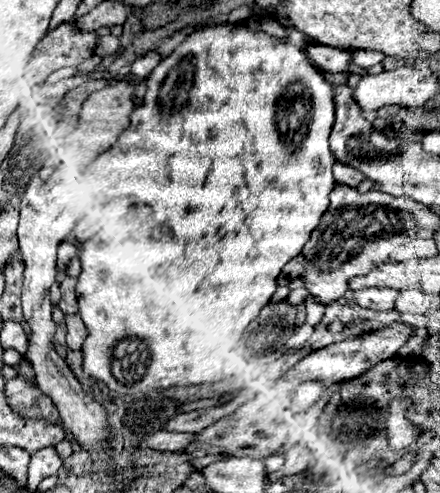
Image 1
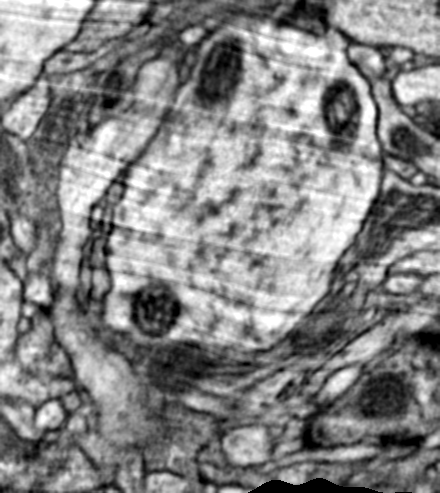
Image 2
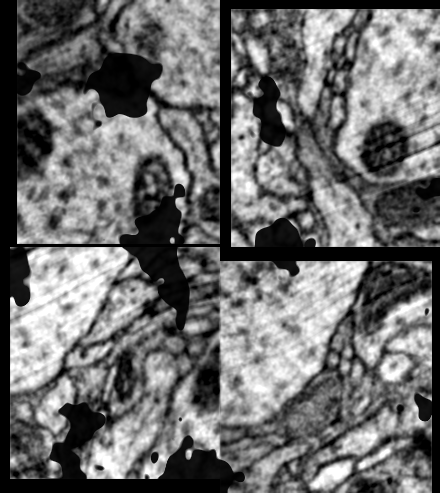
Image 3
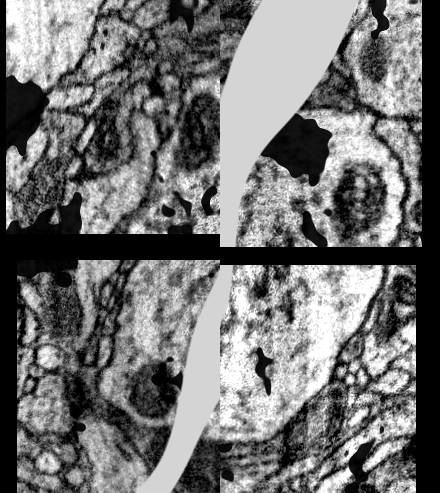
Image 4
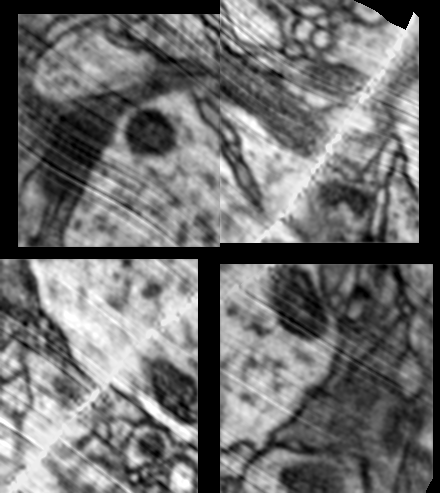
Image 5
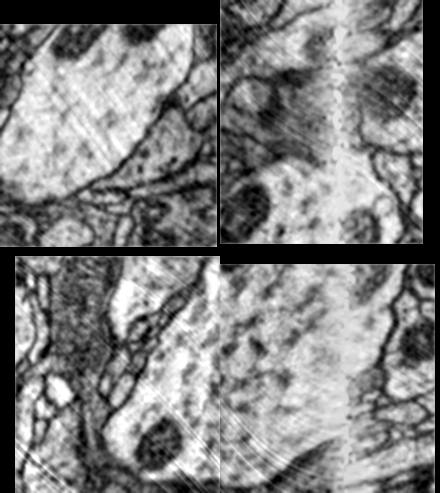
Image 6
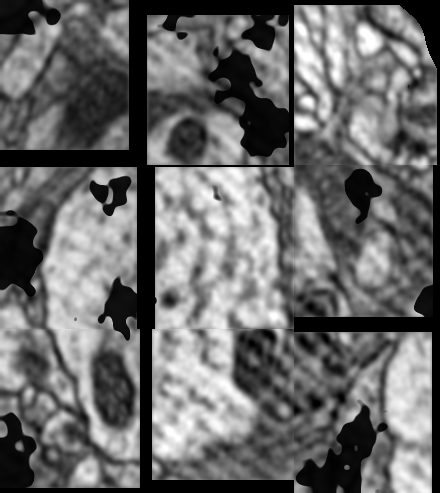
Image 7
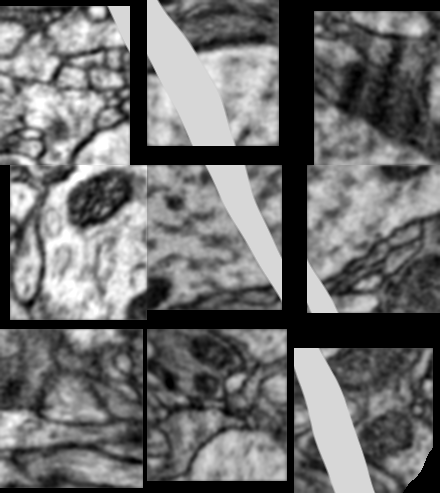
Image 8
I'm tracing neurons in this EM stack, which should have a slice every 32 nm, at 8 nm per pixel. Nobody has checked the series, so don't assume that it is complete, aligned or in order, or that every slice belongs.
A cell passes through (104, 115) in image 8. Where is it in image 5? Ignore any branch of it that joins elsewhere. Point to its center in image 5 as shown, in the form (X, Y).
(56, 346)

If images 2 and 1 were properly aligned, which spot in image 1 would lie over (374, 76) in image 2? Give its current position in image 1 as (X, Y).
(337, 78)

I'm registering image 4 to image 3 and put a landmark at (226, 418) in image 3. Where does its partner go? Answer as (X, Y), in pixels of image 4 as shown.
(227, 435)

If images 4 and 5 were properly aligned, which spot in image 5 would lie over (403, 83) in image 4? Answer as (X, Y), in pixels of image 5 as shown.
(265, 492)

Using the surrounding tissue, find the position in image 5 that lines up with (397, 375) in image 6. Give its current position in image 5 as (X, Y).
(56, 372)

